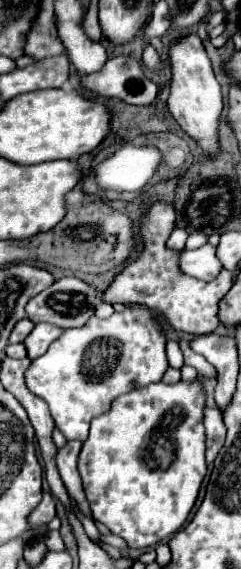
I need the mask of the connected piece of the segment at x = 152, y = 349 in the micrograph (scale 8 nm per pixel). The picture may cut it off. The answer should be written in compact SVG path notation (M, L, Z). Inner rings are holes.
M128 308L100 320L92 316L86 326L64 330L48 352L32 360L26 386L42 398L66 440L86 440L90 420L104 414L110 402L128 390L160 382L168 368L164 352L166 336L146 308Z

